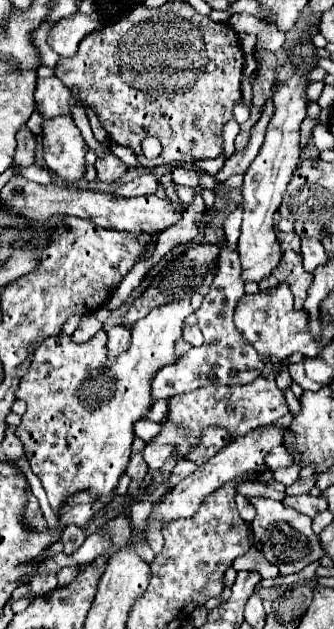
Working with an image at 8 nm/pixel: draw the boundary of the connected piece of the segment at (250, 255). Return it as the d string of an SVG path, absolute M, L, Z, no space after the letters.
M300 39L294 47L290 47L288 61L294 65L296 73L288 81L280 83L274 93L274 115L268 123L264 145L260 147L258 157L250 163L242 185L244 221L238 239L238 253L240 253L244 283L252 283L252 281L260 283L262 279L268 279L272 275L272 269L276 269L276 263L280 263L282 259L280 245L276 243L274 213L278 211L286 185L300 163L300 125L306 117L306 109L310 103L306 97L306 87L310 85L308 73L316 69L318 63L316 47L312 45L312 41Z

